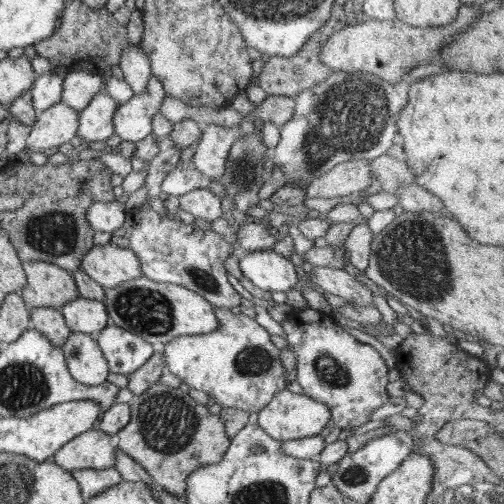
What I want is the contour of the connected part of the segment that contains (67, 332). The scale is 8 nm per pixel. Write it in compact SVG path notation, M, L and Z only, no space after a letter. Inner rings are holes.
M36 307L30 309L32 328L43 332L54 346L62 347L71 335L72 330L65 323L60 309L52 307Z

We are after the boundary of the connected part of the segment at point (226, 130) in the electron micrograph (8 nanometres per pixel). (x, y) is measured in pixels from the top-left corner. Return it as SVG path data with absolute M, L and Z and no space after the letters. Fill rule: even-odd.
M215 124L204 126L201 138L194 146L196 152L192 166L212 180L220 180L226 171L228 156L236 139L236 130L232 127Z

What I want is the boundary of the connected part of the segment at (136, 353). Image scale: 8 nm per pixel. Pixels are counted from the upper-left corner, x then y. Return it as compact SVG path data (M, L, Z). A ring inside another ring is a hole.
M107 324L96 336L109 372L131 375L155 353L152 344L133 332Z

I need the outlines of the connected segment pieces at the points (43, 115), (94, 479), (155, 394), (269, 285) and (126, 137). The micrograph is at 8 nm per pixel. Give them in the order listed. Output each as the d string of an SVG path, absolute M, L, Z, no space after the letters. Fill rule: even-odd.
M56 103L38 112L26 141L26 152L51 153L77 135L79 112L68 103Z
M115 467L104 470L76 469L71 472L71 475L79 482L81 494L85 502L97 494L102 494L104 489L123 481L121 474Z
M154 383L142 394L135 395L129 402L130 422L115 436L116 447L131 456L152 478L173 496L183 498L187 492L187 476L197 468L216 464L226 454L231 439L226 434L225 424L219 414L212 414L206 405L198 404L180 387Z
M272 249L249 253L239 260L239 267L248 280L271 293L287 293L299 282L292 261Z
M152 75L144 94L134 95L116 109L113 116L115 134L122 141L136 142L146 138L153 132L152 119L160 111L165 94L160 81Z

